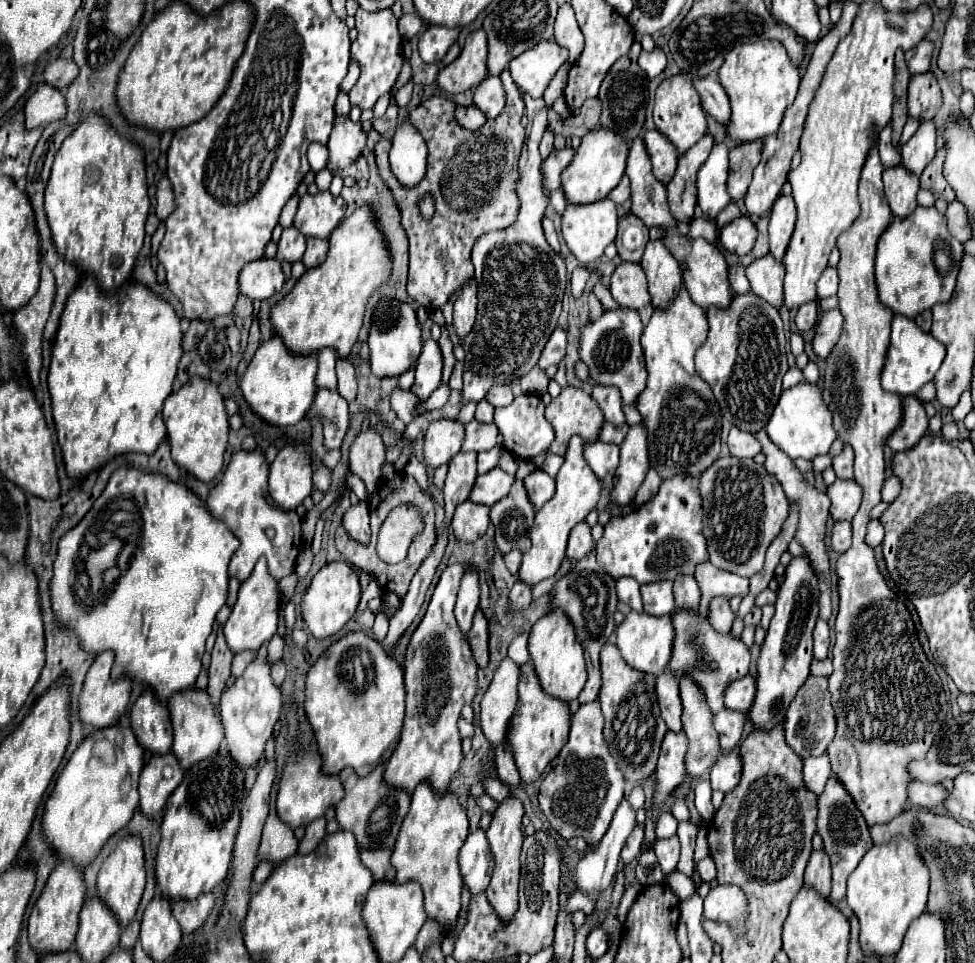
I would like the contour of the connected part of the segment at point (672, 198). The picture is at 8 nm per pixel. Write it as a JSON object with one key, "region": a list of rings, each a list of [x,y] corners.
{"region":[[[703,135],[687,153],[679,157],[677,171],[673,181],[667,185],[667,203],[671,209],[671,215],[677,221],[691,221],[695,205],[697,205],[697,193],[695,193],[695,175],[699,167],[707,161],[711,149],[715,145],[713,135]]]}

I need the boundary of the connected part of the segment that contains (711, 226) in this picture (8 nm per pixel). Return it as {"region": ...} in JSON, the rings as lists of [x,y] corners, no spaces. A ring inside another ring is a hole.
{"region":[[[695,217],[695,219],[689,223],[689,233],[687,233],[687,237],[689,237],[689,239],[705,239],[705,241],[709,241],[711,245],[715,245],[715,243],[717,243],[717,233],[719,233],[719,229],[717,229],[715,223],[711,223],[711,221],[703,219],[703,217]]]}

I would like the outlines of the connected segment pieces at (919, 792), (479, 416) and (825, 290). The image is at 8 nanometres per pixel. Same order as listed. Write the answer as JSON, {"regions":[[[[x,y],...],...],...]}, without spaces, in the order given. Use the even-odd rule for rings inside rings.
{"regions":[[[[913,781],[909,787],[909,803],[929,811],[943,811],[943,803],[947,795],[949,791],[943,785],[927,785]]],[[[483,399],[483,401],[477,403],[475,419],[477,419],[479,423],[487,423],[487,425],[489,425],[489,423],[493,423],[493,411],[495,411],[495,409],[489,405],[489,401]]],[[[827,267],[827,269],[821,273],[819,281],[817,281],[817,295],[819,295],[821,299],[831,297],[831,295],[837,293],[837,287],[839,287],[837,267]]]]}

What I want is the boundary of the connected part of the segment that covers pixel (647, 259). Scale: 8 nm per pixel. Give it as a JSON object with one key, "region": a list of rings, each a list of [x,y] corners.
{"region":[[[657,239],[649,241],[641,259],[641,267],[649,281],[649,293],[653,307],[665,307],[669,299],[681,287],[681,265],[667,249],[667,245]]]}

